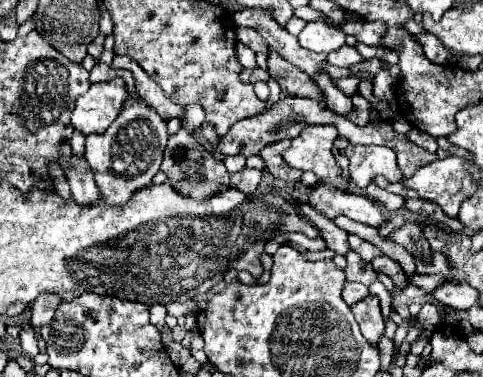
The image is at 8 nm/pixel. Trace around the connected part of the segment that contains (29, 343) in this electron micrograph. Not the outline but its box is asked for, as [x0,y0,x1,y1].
[20,324,38,358]

